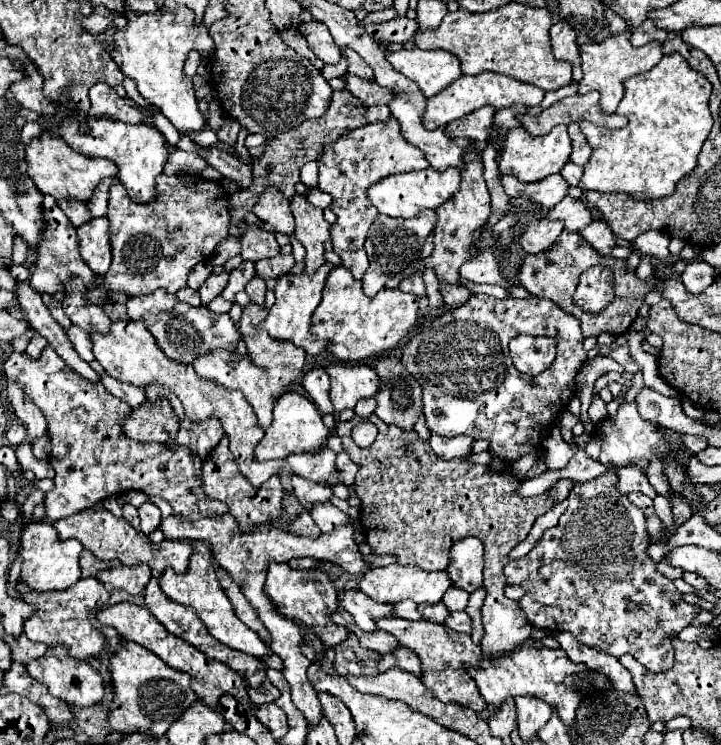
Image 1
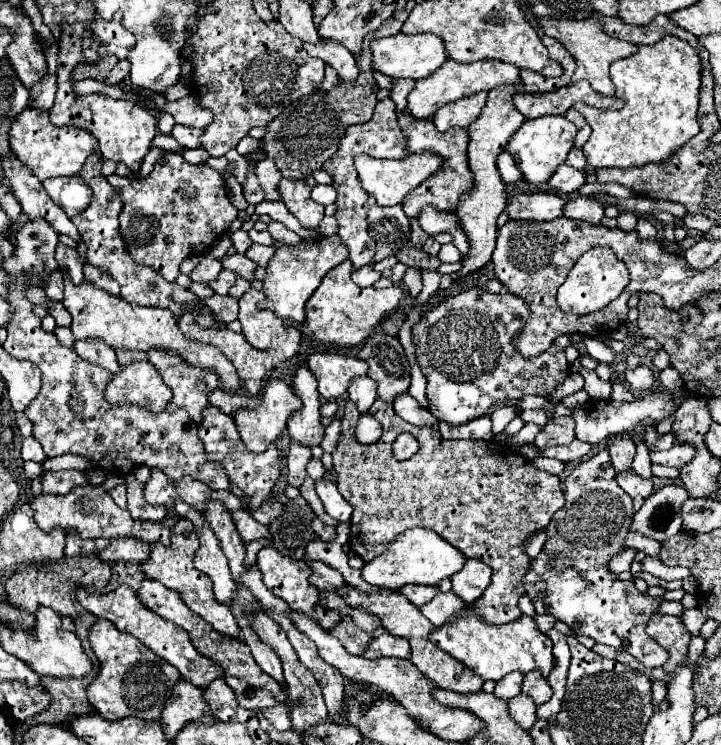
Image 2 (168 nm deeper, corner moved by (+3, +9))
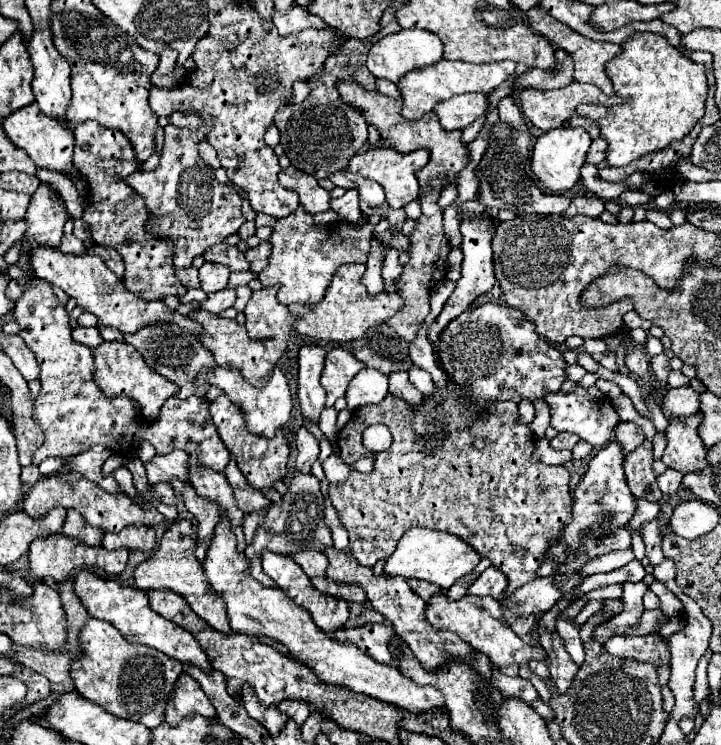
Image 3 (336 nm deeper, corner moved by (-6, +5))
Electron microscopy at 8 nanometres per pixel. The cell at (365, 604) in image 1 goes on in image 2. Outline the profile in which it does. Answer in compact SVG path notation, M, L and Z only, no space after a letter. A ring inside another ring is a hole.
M309 562L309 566L313 568L311 574L311 584L317 586L323 592L337 592L339 588L345 588L345 580L339 572L335 572L333 568L329 568L323 562Z

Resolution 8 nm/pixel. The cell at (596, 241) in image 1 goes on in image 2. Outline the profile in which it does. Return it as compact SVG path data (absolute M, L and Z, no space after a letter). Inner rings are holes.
M579 196L579 198L573 198L565 204L563 214L567 218L577 218L577 220L583 220L583 222L589 222L589 224L601 224L603 204L593 200L593 198Z

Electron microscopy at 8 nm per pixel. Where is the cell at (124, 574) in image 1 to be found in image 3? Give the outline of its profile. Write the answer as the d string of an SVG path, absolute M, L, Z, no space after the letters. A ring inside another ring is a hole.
M144 526L122 528L118 534L104 532L104 538L102 538L102 546L106 550L116 550L116 548L152 550L154 544L156 544L156 532L154 532L154 528L144 528Z

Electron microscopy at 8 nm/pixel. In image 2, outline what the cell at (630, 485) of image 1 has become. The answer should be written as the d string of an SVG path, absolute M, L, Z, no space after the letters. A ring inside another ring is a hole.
M619 436L609 444L609 454L615 472L631 470L631 462L635 458L635 442L627 436Z

